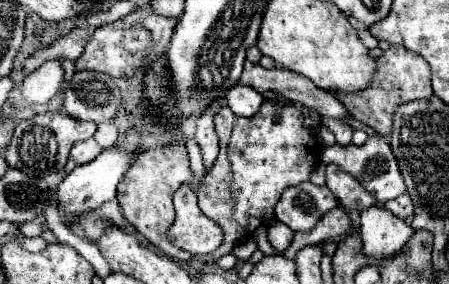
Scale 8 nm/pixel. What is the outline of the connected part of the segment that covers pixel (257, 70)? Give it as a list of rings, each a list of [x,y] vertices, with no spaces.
[[[248,62],[244,64],[240,84],[252,86],[260,94],[274,90],[292,102],[300,102],[308,108],[318,110],[322,118],[332,118],[332,120],[350,124],[348,110],[344,108],[344,104],[336,100],[336,96],[330,90],[326,92],[322,88],[316,88],[310,80],[304,80],[304,76],[296,76],[294,72],[288,72],[284,68],[266,70],[260,64]]]

